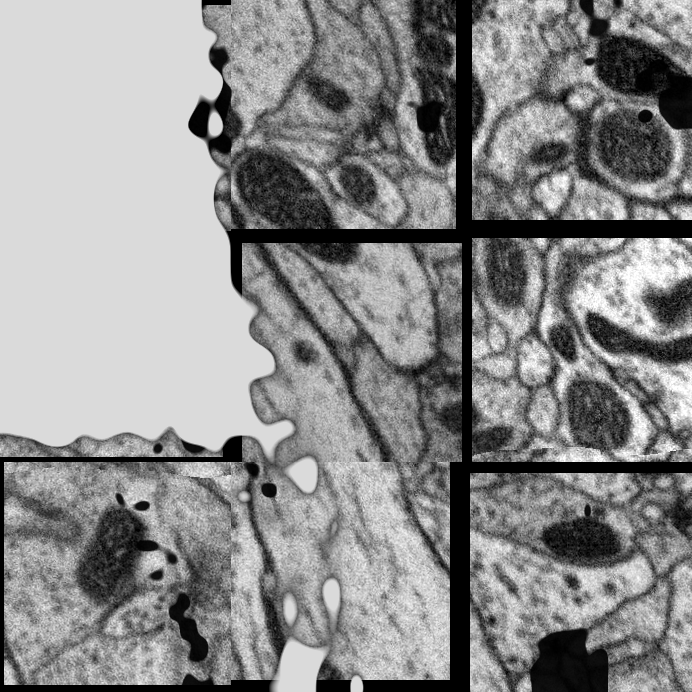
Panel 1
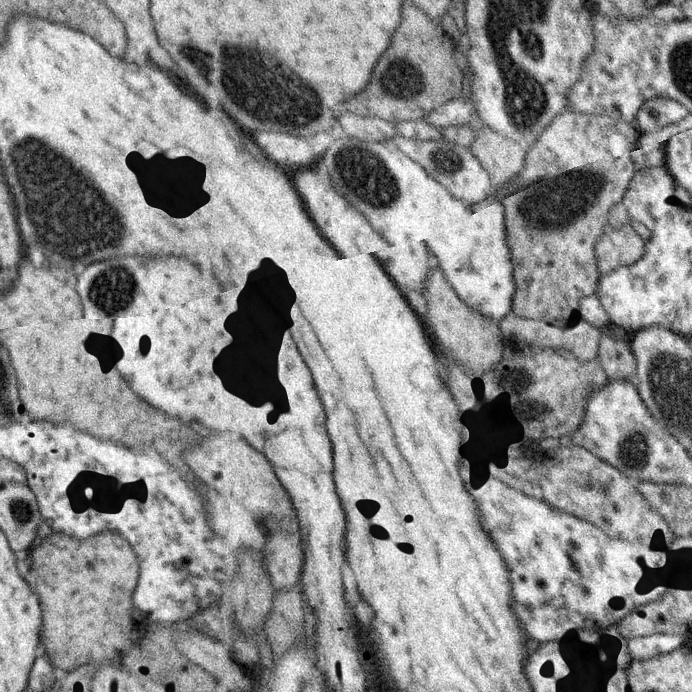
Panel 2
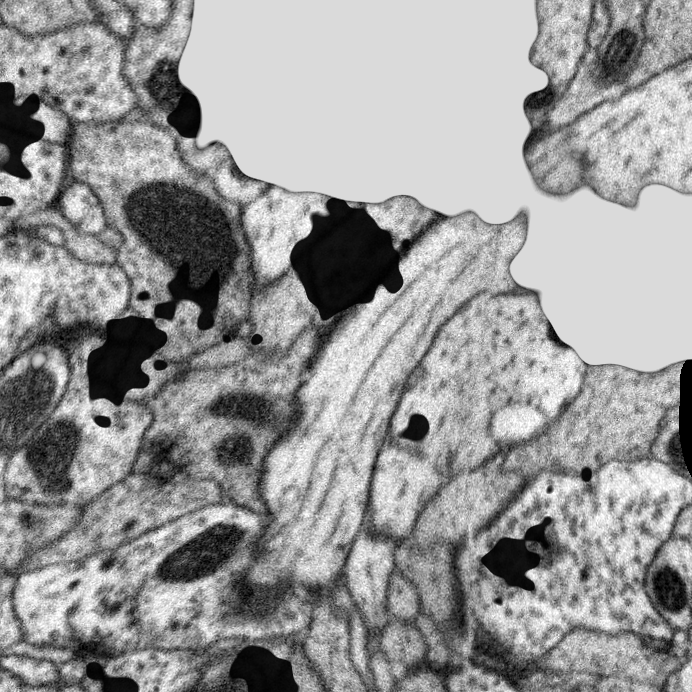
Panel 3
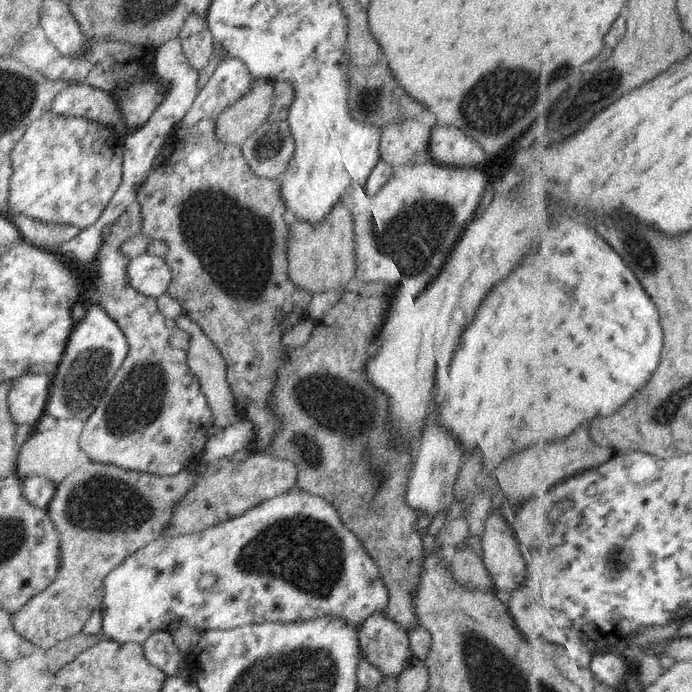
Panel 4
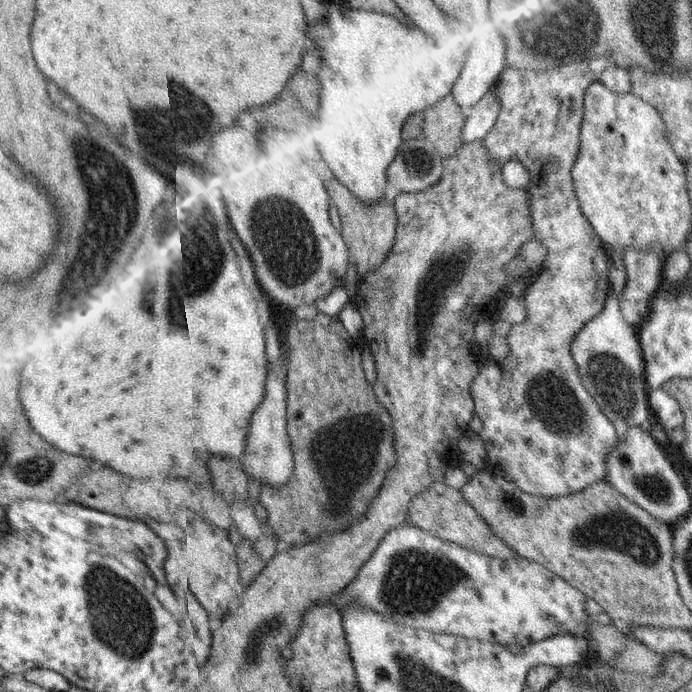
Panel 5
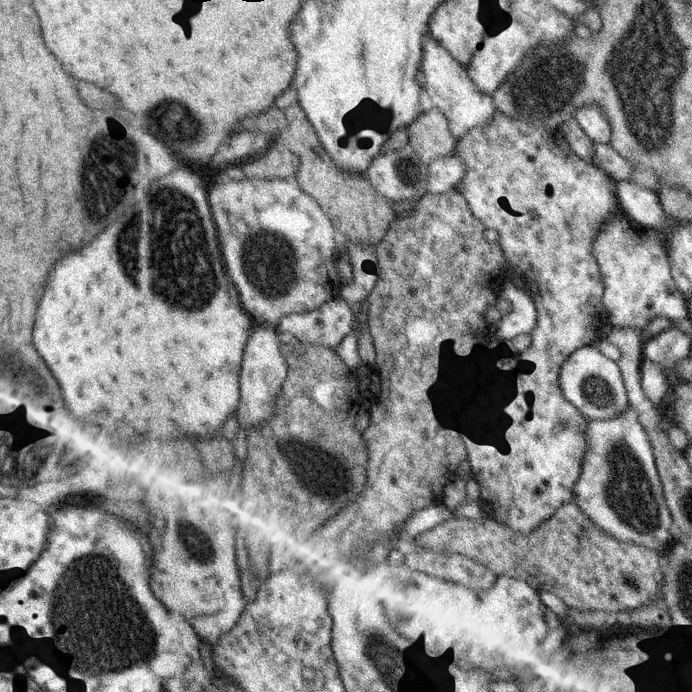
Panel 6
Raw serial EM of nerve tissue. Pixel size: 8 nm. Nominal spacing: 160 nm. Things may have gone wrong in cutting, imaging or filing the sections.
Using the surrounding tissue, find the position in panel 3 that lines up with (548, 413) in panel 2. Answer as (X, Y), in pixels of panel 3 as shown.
(154, 446)

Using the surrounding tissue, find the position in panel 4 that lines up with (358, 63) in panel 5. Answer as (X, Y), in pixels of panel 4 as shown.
(329, 38)

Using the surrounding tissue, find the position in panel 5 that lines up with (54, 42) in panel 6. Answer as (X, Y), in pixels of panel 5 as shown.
(34, 44)

